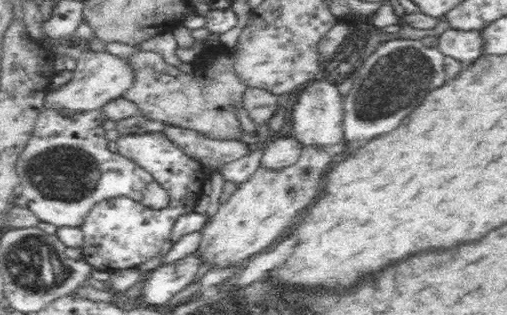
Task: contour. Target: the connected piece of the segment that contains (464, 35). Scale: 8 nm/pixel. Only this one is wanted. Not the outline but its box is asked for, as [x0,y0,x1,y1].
[438,29,484,63]

